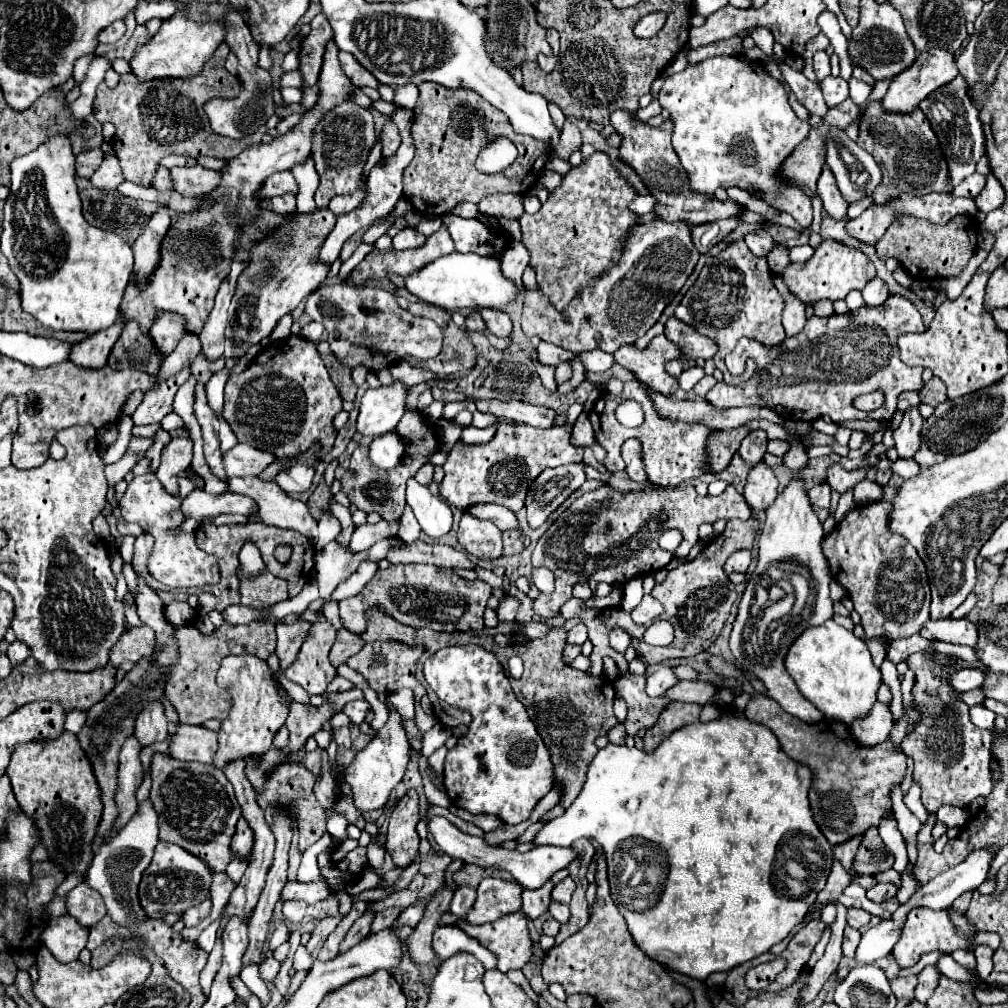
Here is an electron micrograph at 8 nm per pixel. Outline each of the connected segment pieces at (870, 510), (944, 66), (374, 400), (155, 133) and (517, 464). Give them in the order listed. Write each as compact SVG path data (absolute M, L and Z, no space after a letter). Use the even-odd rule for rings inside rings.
M890 501L856 505L836 529L824 537L822 545L832 577L848 591L862 619L866 637L900 639L918 633L930 619L930 583L916 549L888 529L888 513L892 513Z
M930 49L926 53L920 53L916 59L916 65L908 67L904 73L896 75L890 81L890 87L886 95L882 97L882 109L888 113L900 113L900 115L912 113L920 105L920 101L924 101L924 97L928 97L932 91L952 81L956 75L958 75L958 67L952 53L942 51L942 49Z
M394 381L392 387L368 389L360 401L360 413L356 421L356 433L362 437L380 437L394 431L404 415L408 389Z
M220 43L216 53L204 63L204 69L188 79L154 79L154 81L136 81L132 73L120 77L116 89L100 83L94 99L94 117L104 123L112 123L116 127L116 135L112 139L112 147L120 161L122 173L126 181L148 187L158 169L158 163L164 155L190 155L200 157L208 155L229 160L240 154L240 151L253 143L261 143L267 133L265 126L257 130L257 138L235 140L208 131L208 121L204 113L204 103L214 97L236 97L240 91L240 83L236 75L230 75L224 67L230 49L226 43Z
M567 423L562 427L550 427L550 429L536 429L530 425L500 425L496 437L486 445L464 445L456 443L452 451L448 453L448 461L444 463L444 481L440 483L442 497L456 505L460 511L466 511L472 505L478 503L496 503L512 509L514 513L524 507L524 497L528 491L528 485L548 467L560 467L566 463L580 463L582 461L582 447L574 447L570 443L572 424Z

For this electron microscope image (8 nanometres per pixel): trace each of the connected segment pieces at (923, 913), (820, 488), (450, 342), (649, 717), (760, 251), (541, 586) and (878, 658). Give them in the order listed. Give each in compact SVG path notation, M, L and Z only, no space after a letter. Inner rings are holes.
M916 907L908 913L908 919L904 923L904 929L902 929L902 935L898 939L898 943L894 945L892 949L892 955L896 959L896 963L900 967L914 967L920 957L924 953L930 953L930 951L940 951L940 953L952 953L956 949L966 949L969 947L975 948L979 945L987 945L994 951L1000 946L1001 939L998 934L991 932L976 932L972 935L972 939L966 941L964 935L956 935L954 933L954 927L952 927L952 921L948 917L948 911L934 911L934 909L924 909L924 907Z
M826 483L814 485L812 489L808 489L808 499L812 501L814 507L828 509L830 507L830 487Z
M430 307L428 317L434 317L434 321L440 325L444 331L444 347L436 359L430 359L425 362L418 362L415 359L409 359L412 365L432 369L436 373L456 373L460 369L470 369L476 365L476 349L466 337L466 331L456 327L452 321L452 315L444 309Z
M626 673L614 683L616 695L628 703L628 717L624 725L626 725L626 733L632 737L636 737L640 729L650 729L652 725L656 725L658 715L664 711L664 707L670 705L668 697L660 697L660 699L648 697L644 685L646 685L646 677L632 673Z
M762 227L758 233L748 235L744 241L746 241L746 245L752 249L752 253L754 253L756 257L768 257L768 253L770 253L772 247L774 247L774 241L772 241L768 229L764 229L764 227Z
M546 567L534 568L531 573L534 585L544 594L551 594L555 587L555 577Z
M866 639L866 645L868 645L876 665L882 665L882 661L886 659L886 645L884 645L884 641L882 639Z

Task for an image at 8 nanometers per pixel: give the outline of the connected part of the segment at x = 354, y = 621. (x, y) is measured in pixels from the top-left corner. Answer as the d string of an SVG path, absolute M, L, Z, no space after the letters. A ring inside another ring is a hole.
M390 565L384 571L378 569L358 595L340 601L340 619L348 631L362 635L366 631L366 611L374 605L398 623L416 629L428 627L448 633L482 629L482 615L490 595L492 587L484 581L464 581L456 573L436 569L436 565Z

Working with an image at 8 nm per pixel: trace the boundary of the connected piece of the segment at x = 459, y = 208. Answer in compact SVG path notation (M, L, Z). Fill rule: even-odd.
M460 203L450 213L456 213L456 215L466 217L466 219L474 219L478 215L478 207L474 203Z

